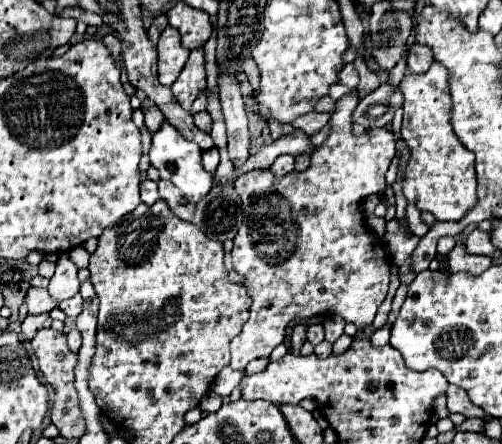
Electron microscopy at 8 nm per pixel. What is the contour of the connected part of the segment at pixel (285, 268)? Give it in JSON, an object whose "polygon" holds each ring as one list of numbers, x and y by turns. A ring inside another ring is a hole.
{"polygon":[[357,89,337,101,329,119,331,131,323,145,311,153,311,165,305,171,275,177,269,169,253,169,235,181,235,191,243,205,243,225,233,239,233,269,245,277,243,287,253,299,253,305,241,335,231,341,231,369,245,369,249,361,269,357,283,343,285,329,293,319,337,313,345,321,365,327,373,323,377,307,387,295,391,265,383,245,365,229,361,201,385,189,385,173,395,157,395,137,386,128,375,128,360,136,351,133,351,111,355,103,359,103]]}

